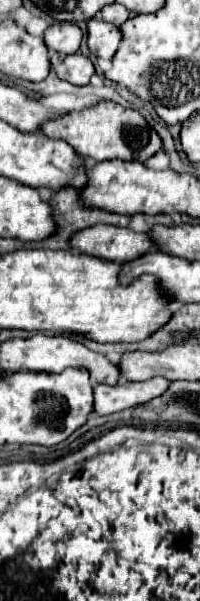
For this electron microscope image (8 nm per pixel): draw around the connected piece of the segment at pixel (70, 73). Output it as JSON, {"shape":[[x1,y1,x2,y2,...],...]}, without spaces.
{"shape":[[79,52,77,54,69,54,69,56,57,56,57,54,53,54,51,56,51,70,59,78,63,78,63,80,67,80,71,84,77,84,77,86,87,84,89,78,95,72,93,62,87,56,79,54]]}

